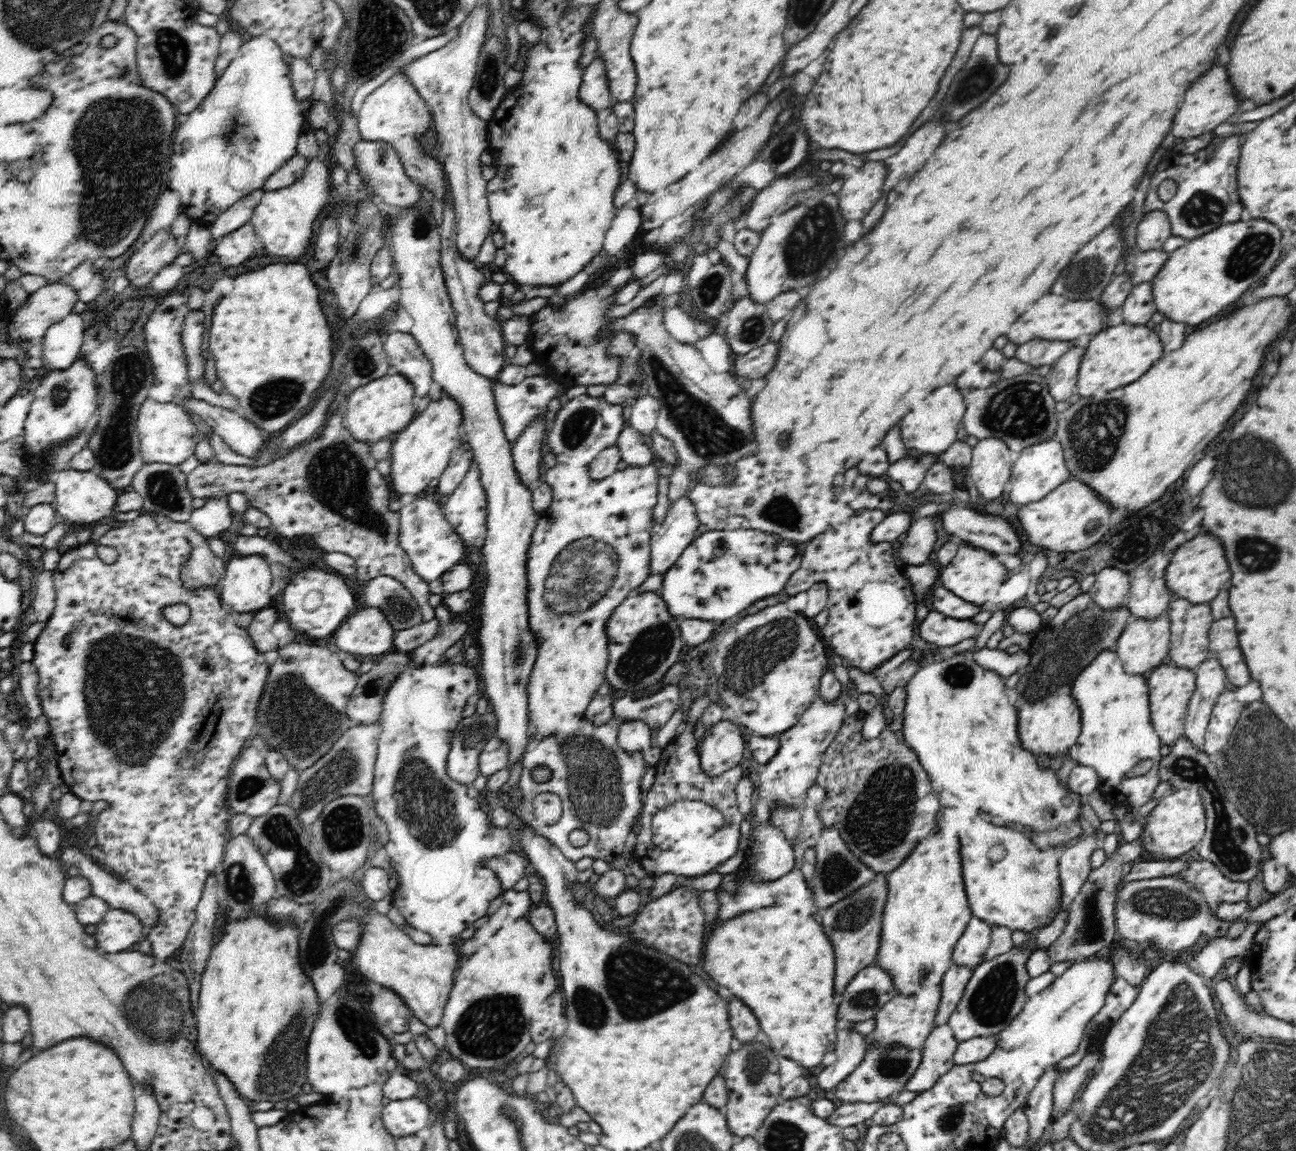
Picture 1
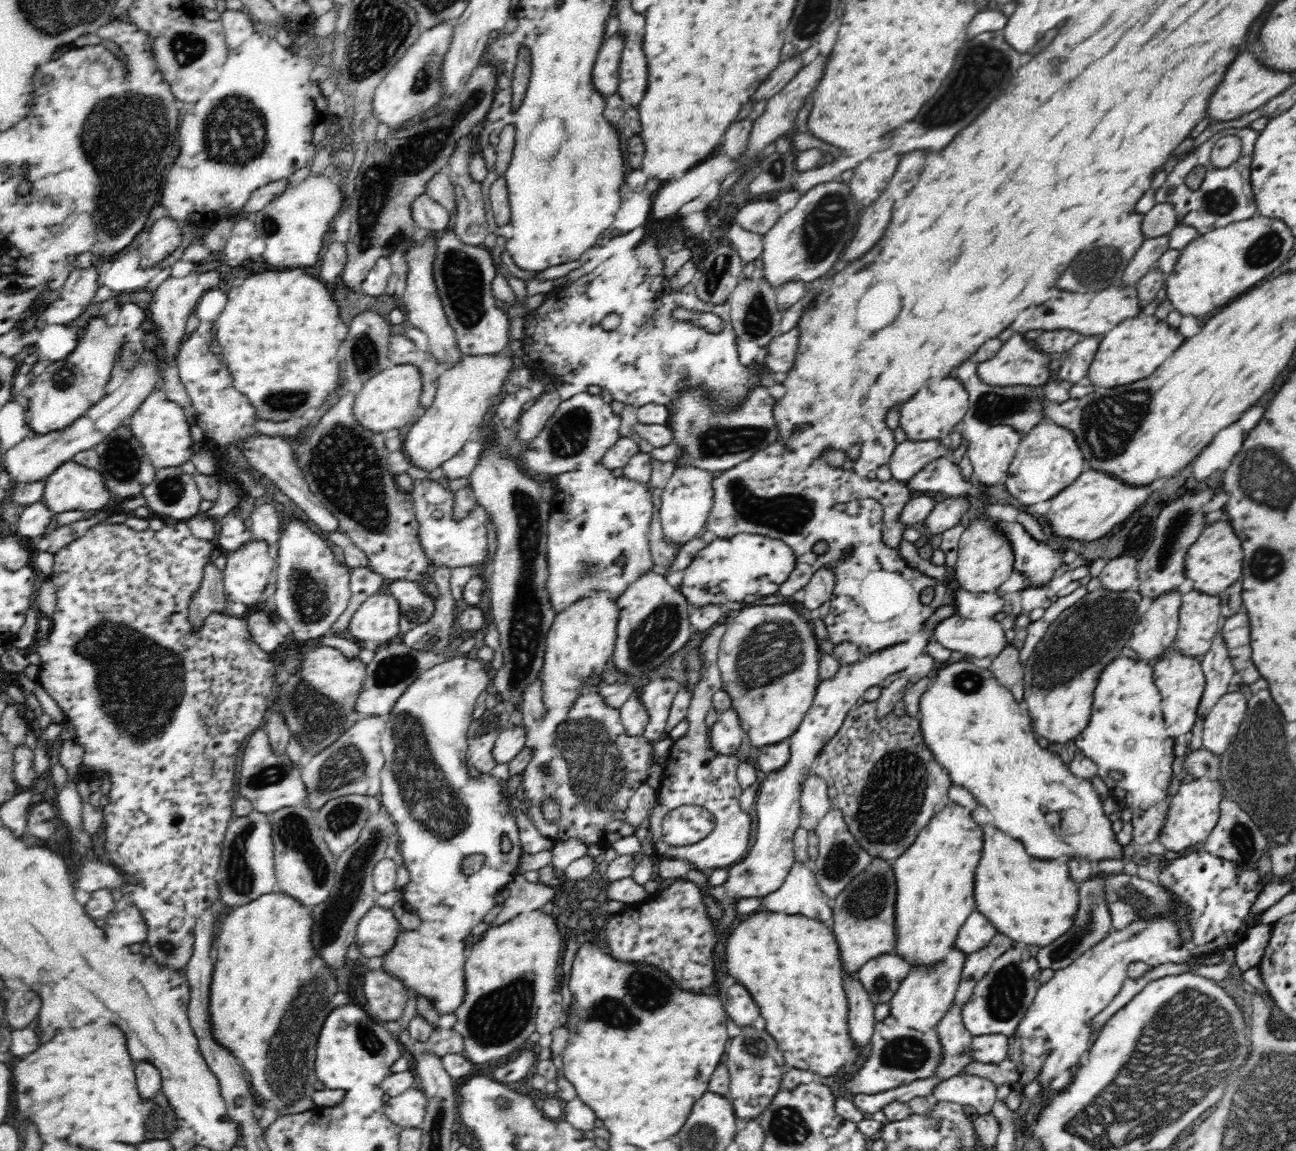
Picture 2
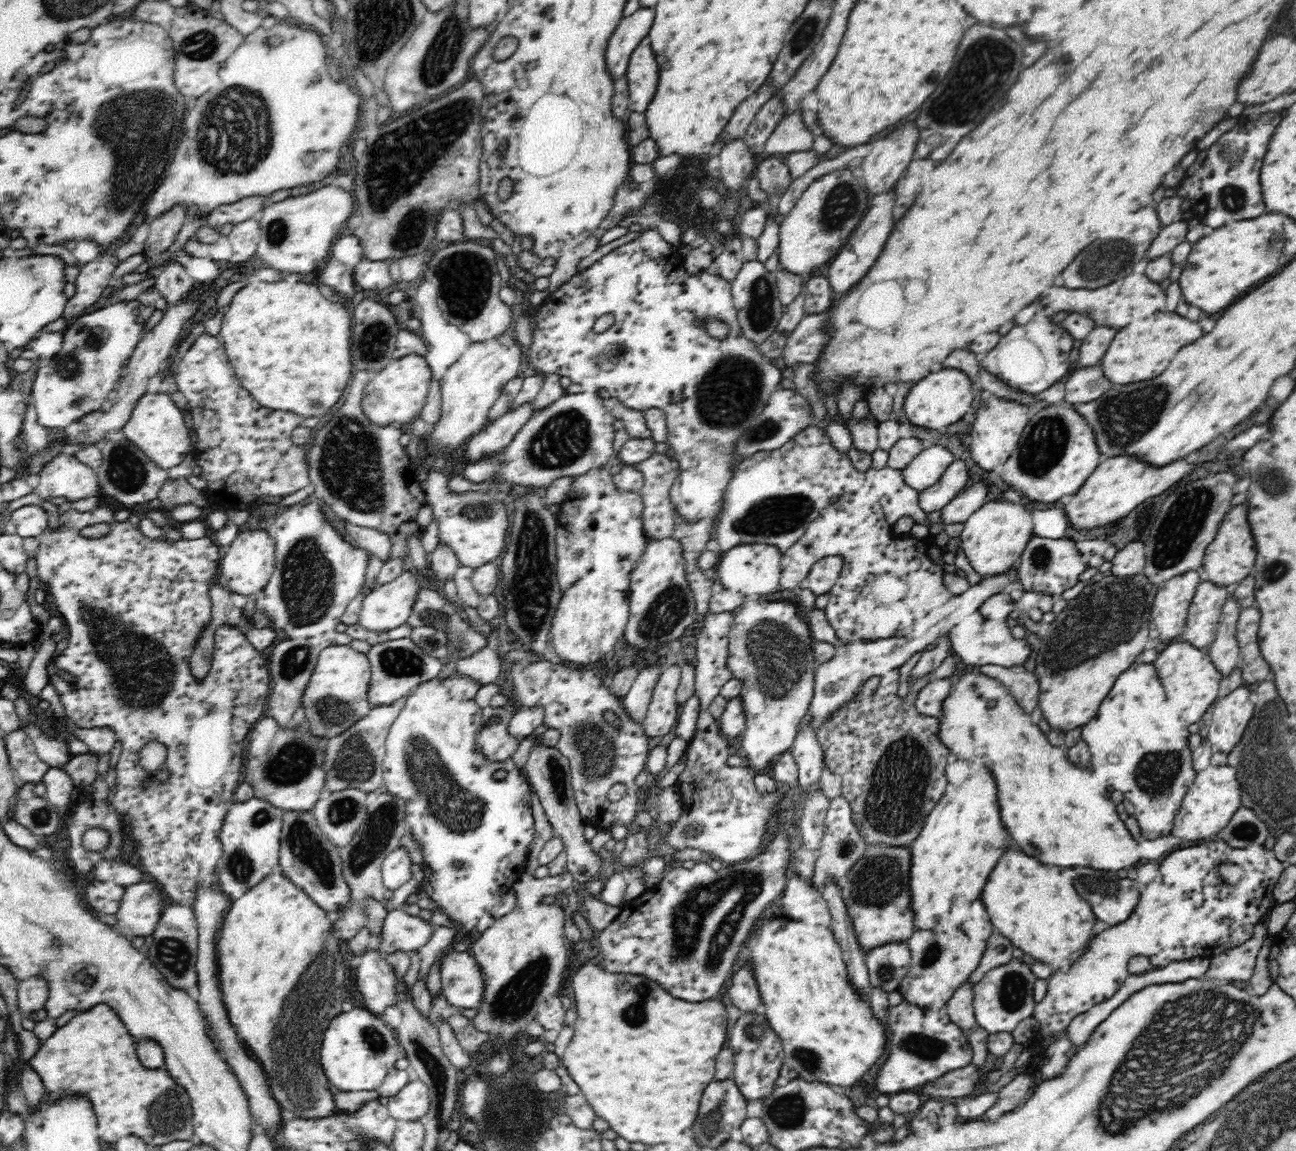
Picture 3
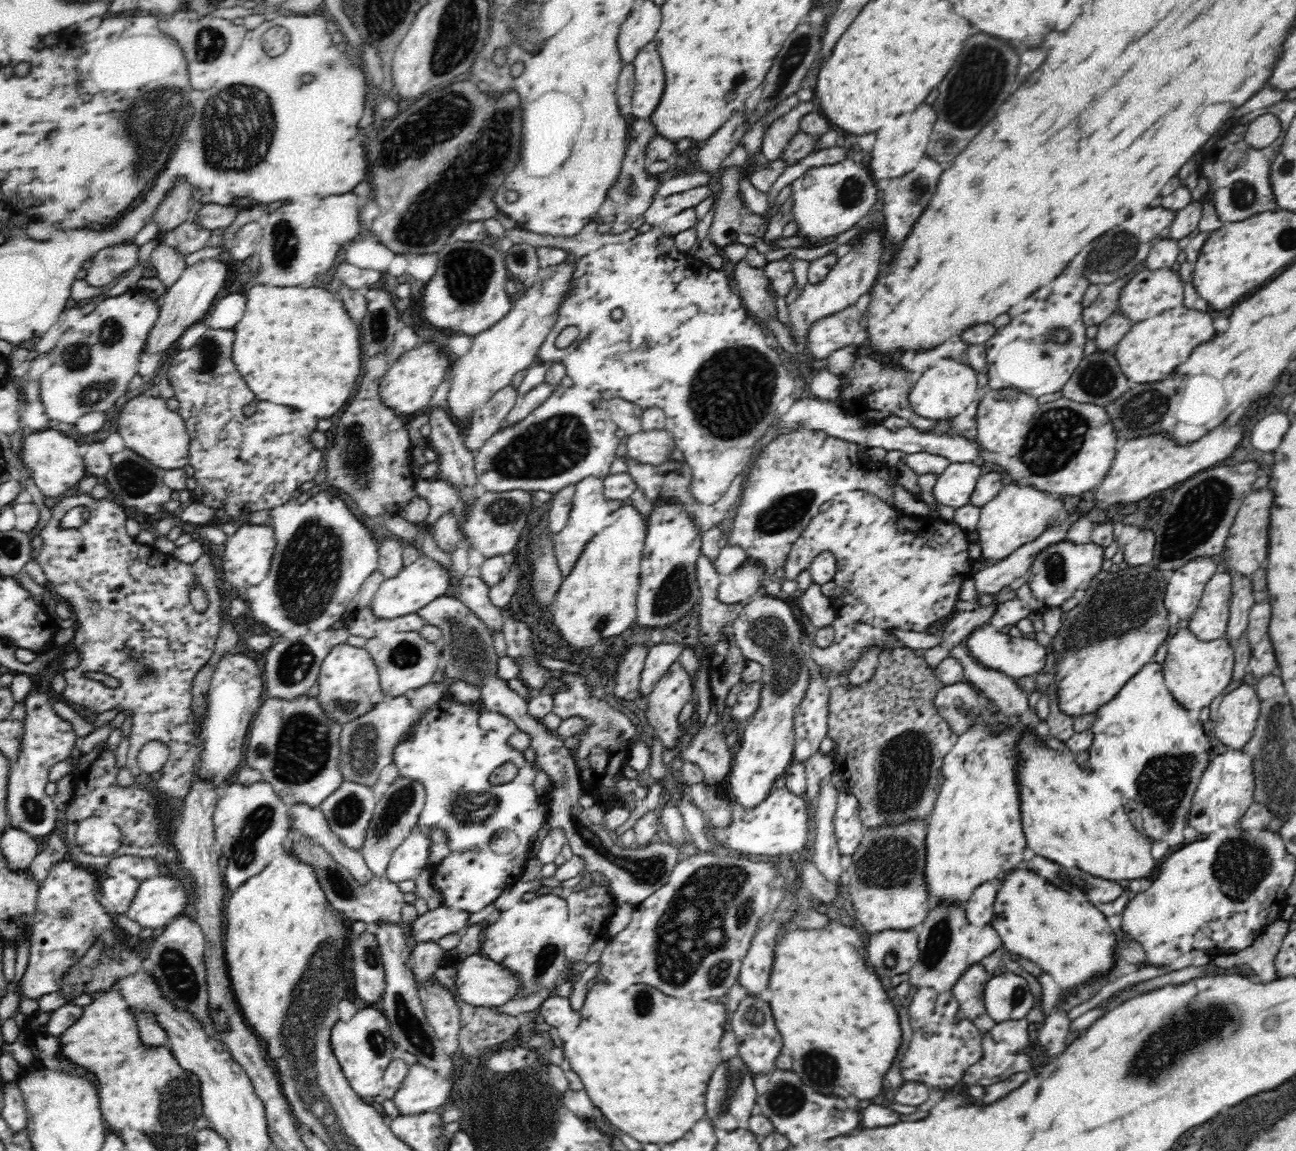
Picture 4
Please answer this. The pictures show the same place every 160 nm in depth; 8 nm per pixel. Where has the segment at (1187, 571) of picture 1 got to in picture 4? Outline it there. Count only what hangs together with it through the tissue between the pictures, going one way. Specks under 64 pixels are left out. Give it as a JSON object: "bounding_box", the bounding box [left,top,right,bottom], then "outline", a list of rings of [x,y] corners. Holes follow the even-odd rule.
{"bounding_box":[1219,489,1272,577],"outline":[[[1260,489],[1252,491],[1242,500],[1228,538],[1224,542],[1220,556],[1219,572],[1224,574],[1240,574],[1250,577],[1254,572],[1266,567],[1268,559],[1268,520],[1270,520],[1270,506],[1272,506],[1272,490]]]}

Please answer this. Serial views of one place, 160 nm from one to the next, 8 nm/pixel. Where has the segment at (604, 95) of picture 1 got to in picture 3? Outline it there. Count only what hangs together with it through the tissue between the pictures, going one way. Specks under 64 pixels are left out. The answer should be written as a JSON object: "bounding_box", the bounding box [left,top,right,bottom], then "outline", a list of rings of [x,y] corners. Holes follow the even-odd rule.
{"bounding_box":[605,7,654,80],"outline":[[[642,7],[632,15],[620,19],[605,48],[606,71],[613,80],[618,80],[625,74],[632,52],[644,36],[648,37],[652,22],[654,9]]]}

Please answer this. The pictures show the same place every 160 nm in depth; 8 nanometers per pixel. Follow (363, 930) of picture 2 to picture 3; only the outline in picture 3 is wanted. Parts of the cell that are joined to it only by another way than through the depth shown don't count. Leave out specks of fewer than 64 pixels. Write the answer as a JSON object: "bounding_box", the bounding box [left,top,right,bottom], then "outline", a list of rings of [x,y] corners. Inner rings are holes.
{"bounding_box":[371,908,433,956],"outline":[[[398,908],[384,914],[380,932],[371,934],[372,947],[388,956],[398,951],[418,951],[430,940],[433,932],[432,923]]]}

